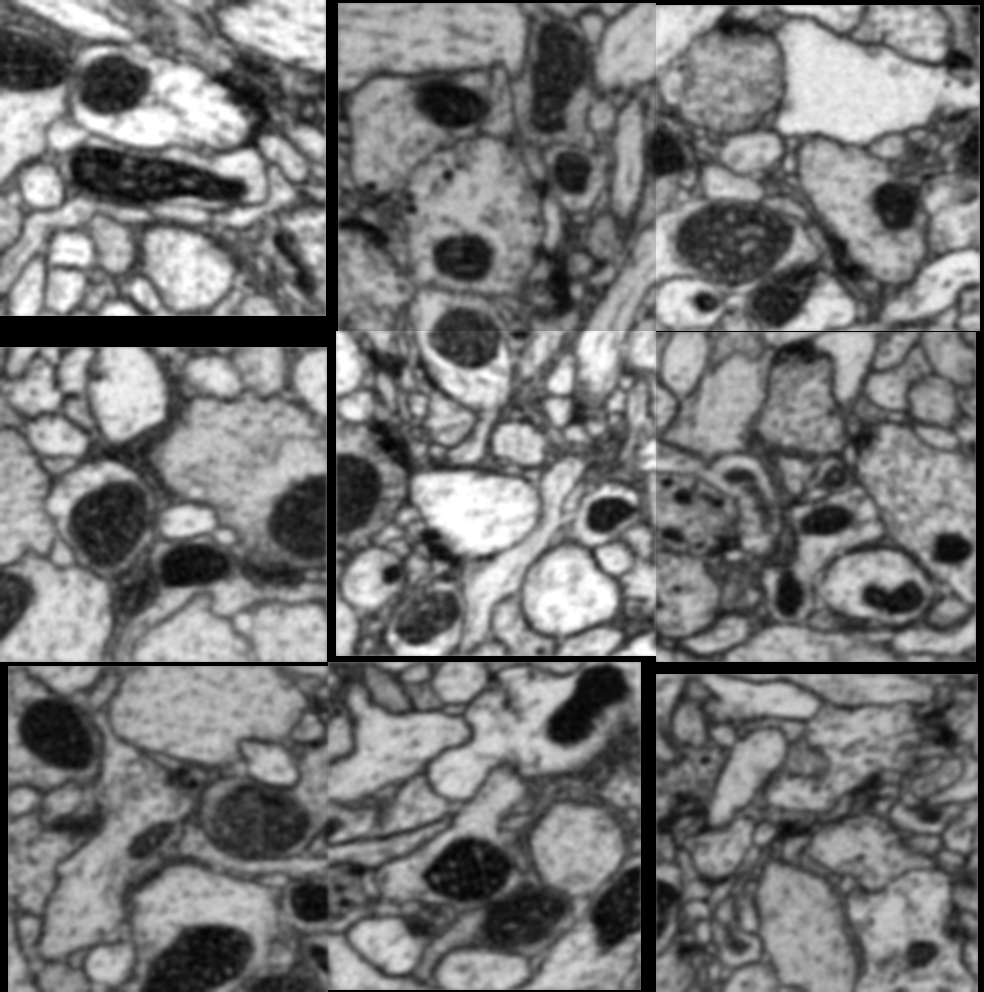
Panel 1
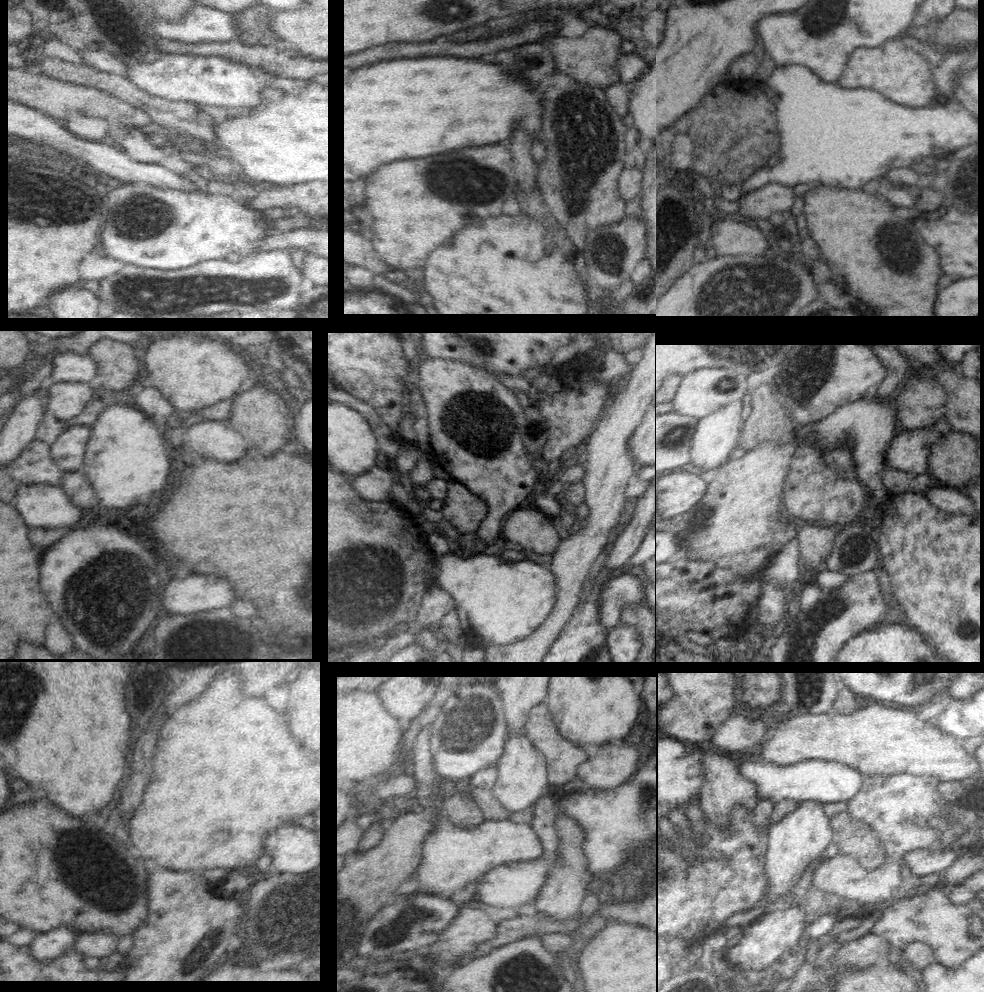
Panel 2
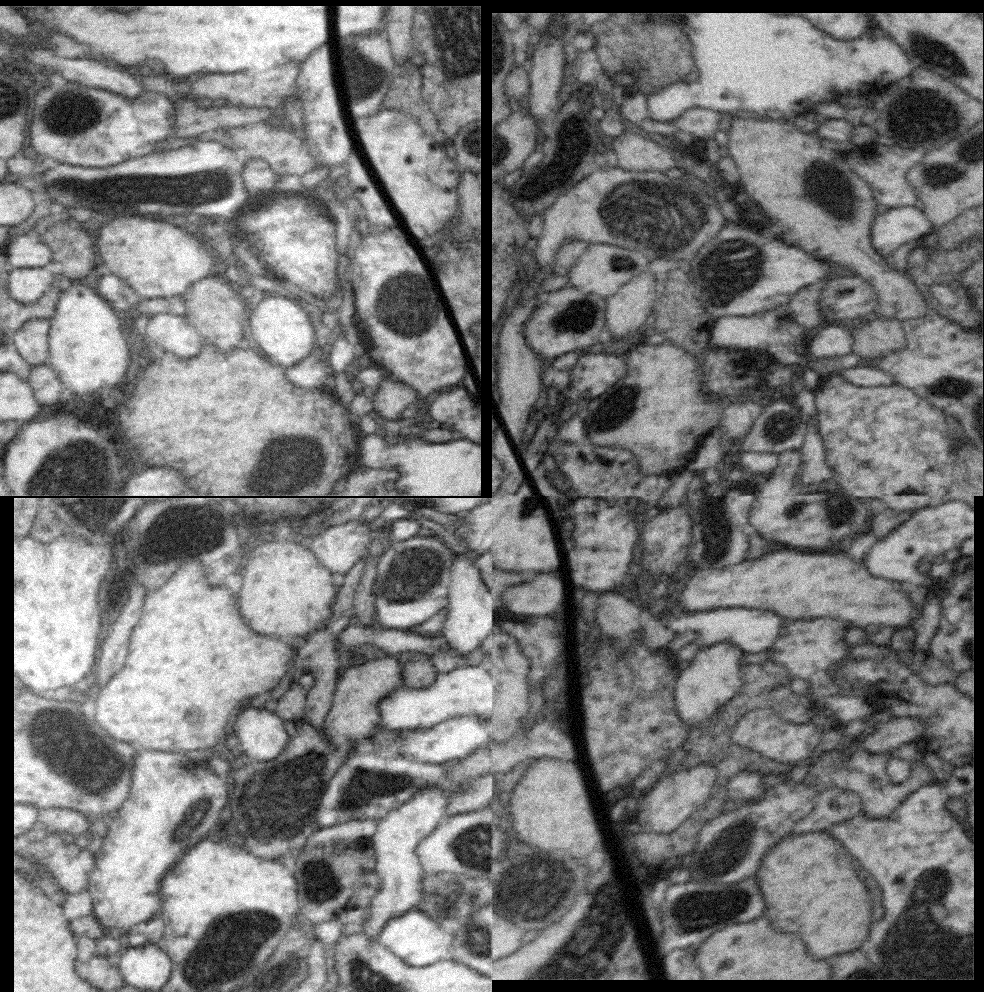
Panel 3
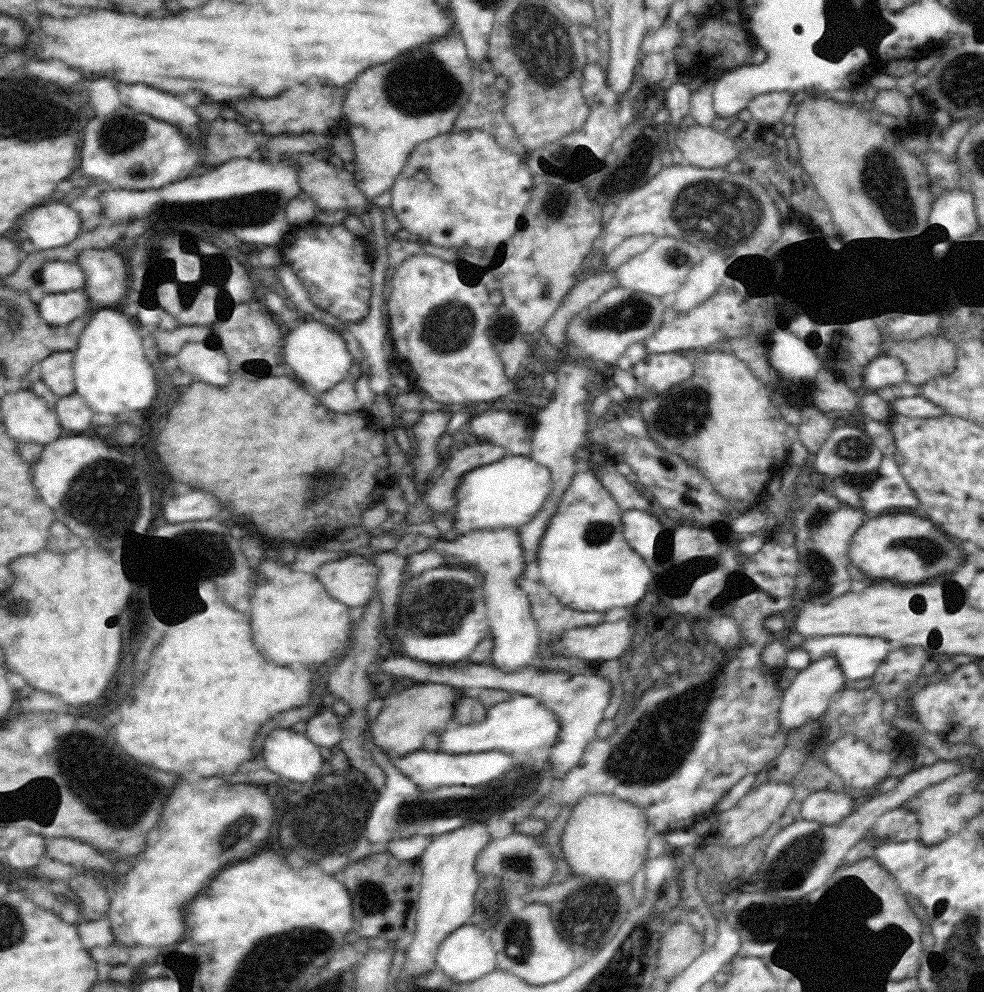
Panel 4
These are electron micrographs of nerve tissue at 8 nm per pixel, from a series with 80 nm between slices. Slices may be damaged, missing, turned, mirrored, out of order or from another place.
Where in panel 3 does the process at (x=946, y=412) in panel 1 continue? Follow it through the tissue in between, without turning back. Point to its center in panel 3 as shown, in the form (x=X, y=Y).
(x=875, y=337)

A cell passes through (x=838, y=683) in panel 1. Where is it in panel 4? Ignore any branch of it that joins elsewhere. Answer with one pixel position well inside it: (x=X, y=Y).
(x=934, y=616)

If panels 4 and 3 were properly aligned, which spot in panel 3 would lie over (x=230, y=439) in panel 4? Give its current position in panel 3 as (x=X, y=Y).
(x=199, y=412)

